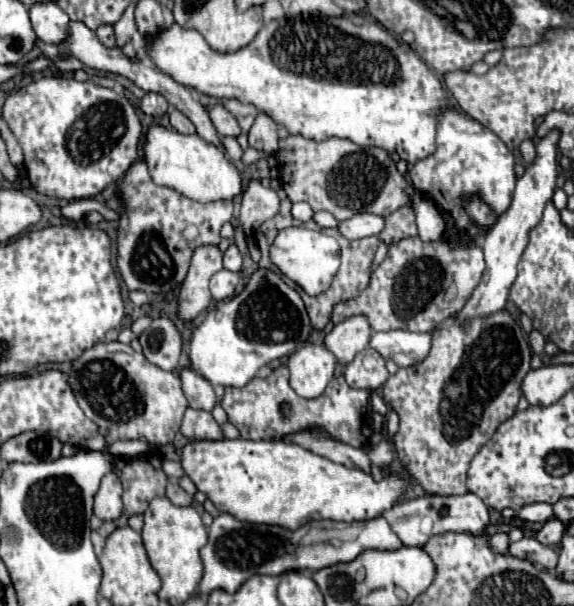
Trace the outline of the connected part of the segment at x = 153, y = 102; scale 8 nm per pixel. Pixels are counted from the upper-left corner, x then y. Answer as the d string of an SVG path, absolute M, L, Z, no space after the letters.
M149 92L149 94L145 94L143 100L141 100L141 110L143 110L145 114L149 114L149 116L153 116L153 118L159 120L159 118L163 118L163 116L167 114L169 104L167 104L167 100L165 100L161 94Z

